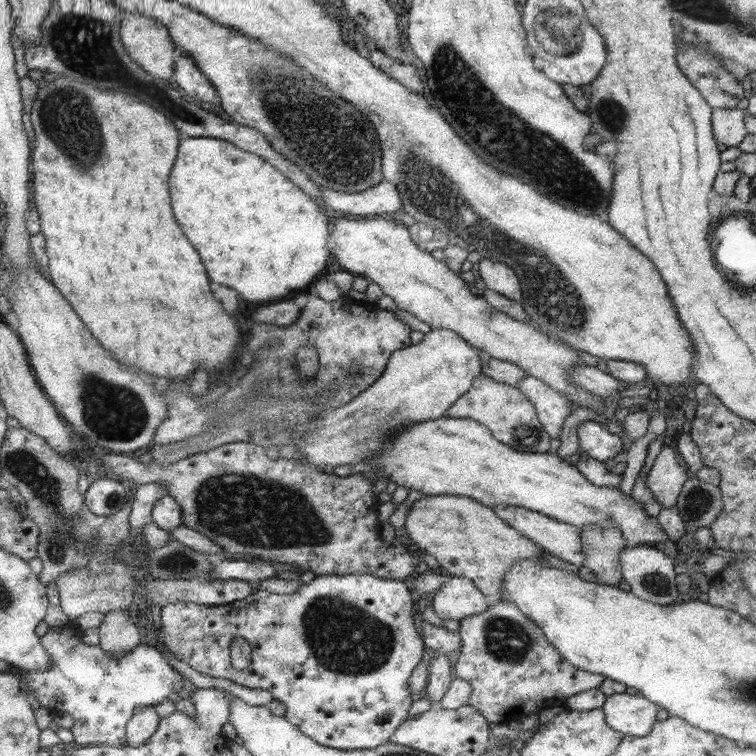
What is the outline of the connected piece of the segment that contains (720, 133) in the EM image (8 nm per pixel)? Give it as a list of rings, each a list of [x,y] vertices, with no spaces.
[[[735,108],[712,111],[713,135],[716,136],[718,144],[723,147],[737,147],[747,134],[743,123],[746,111]]]

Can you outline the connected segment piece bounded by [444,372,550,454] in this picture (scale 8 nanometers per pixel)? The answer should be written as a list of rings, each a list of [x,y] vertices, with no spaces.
[[[483,372],[472,382],[472,388],[459,397],[444,413],[449,418],[470,418],[488,427],[491,433],[502,443],[513,450],[524,451],[527,454],[549,452],[550,436],[541,426],[536,417],[535,406],[528,401],[527,395],[517,386],[497,382],[487,378]]]

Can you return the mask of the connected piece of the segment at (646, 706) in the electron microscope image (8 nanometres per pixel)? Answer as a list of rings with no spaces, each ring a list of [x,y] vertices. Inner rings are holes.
[[[612,694],[605,697],[600,707],[604,721],[617,732],[634,737],[652,732],[657,705],[641,695]]]

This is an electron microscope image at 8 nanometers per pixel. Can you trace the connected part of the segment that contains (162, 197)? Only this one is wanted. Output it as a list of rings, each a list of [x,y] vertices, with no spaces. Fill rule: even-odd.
[[[58,75],[49,84],[42,84],[32,110],[30,119],[35,132],[31,162],[33,203],[40,212],[42,233],[46,236],[46,249],[50,260],[49,277],[54,285],[69,302],[73,302],[72,307],[77,314],[80,314],[83,322],[89,326],[89,330],[95,334],[95,338],[107,350],[113,350],[115,358],[121,360],[121,364],[133,366],[147,374],[157,374],[157,378],[167,376],[167,374],[185,376],[185,374],[195,372],[197,368],[205,368],[207,372],[213,372],[213,374],[223,372],[231,364],[231,360],[227,360],[227,358],[231,358],[237,348],[239,330],[237,330],[235,322],[223,312],[221,304],[217,300],[213,300],[213,296],[209,292],[205,268],[203,268],[197,252],[191,248],[187,238],[181,234],[177,222],[173,220],[171,208],[169,208],[167,176],[173,166],[173,160],[176,160],[175,154],[179,152],[177,150],[177,142],[179,142],[177,128],[159,111],[153,110],[153,107],[147,106],[133,96],[73,82],[63,75]]]

